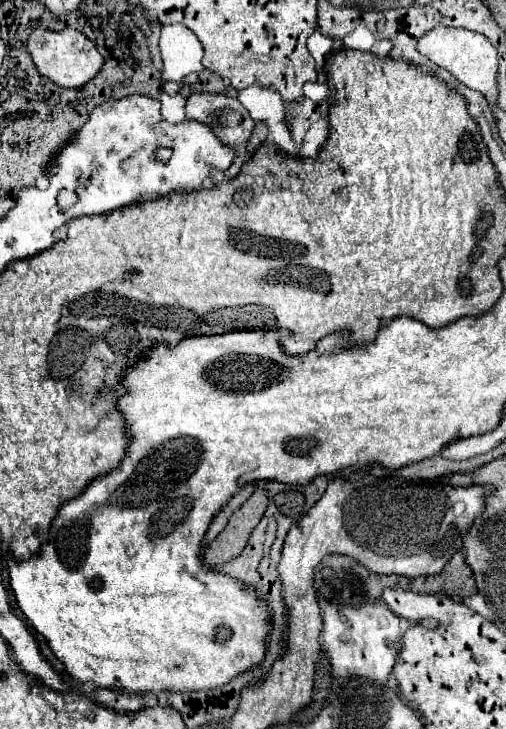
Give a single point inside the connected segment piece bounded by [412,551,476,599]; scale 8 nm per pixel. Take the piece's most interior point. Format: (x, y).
(457, 579)

